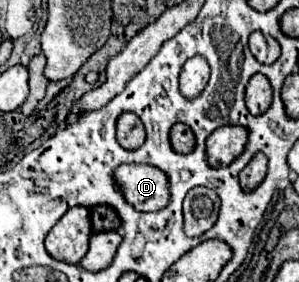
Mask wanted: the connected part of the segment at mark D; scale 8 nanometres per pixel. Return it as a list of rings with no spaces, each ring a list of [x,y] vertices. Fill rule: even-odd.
[[[120,165],[114,173],[124,197],[138,211],[158,211],[170,201],[170,179],[152,165]]]

